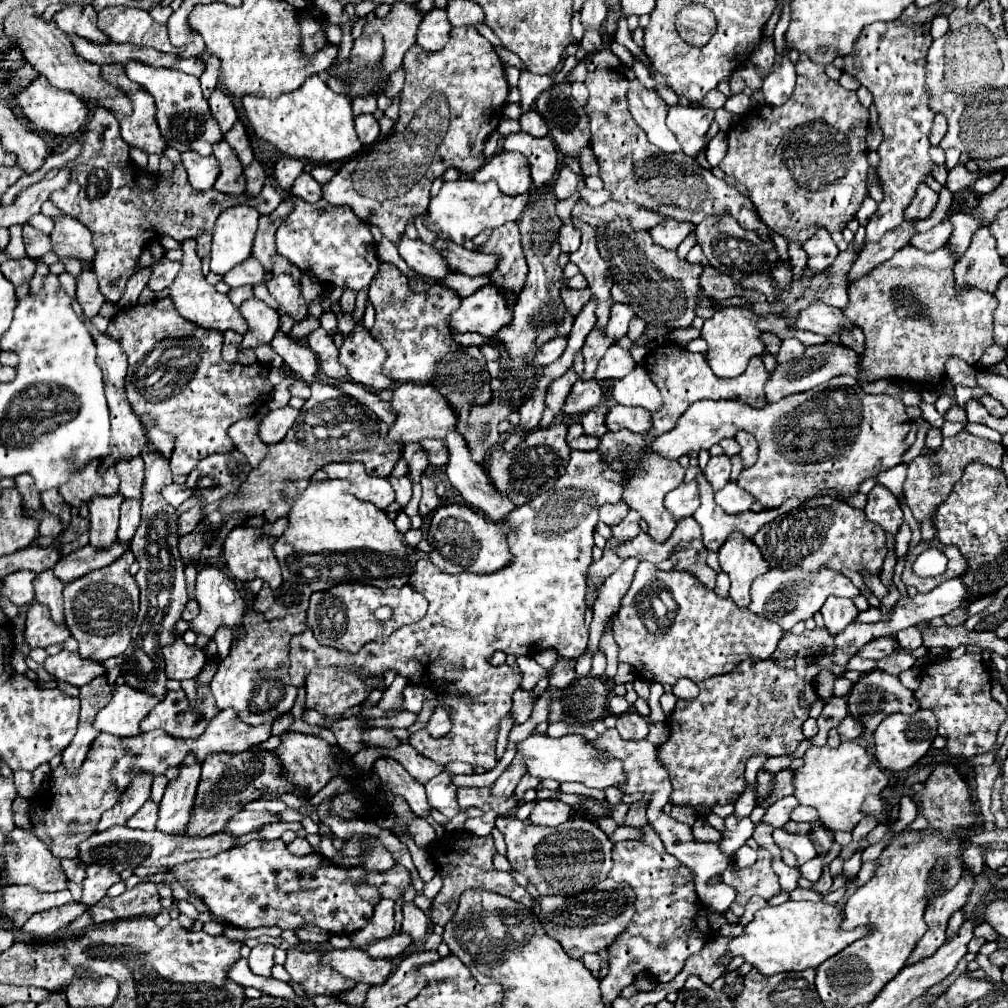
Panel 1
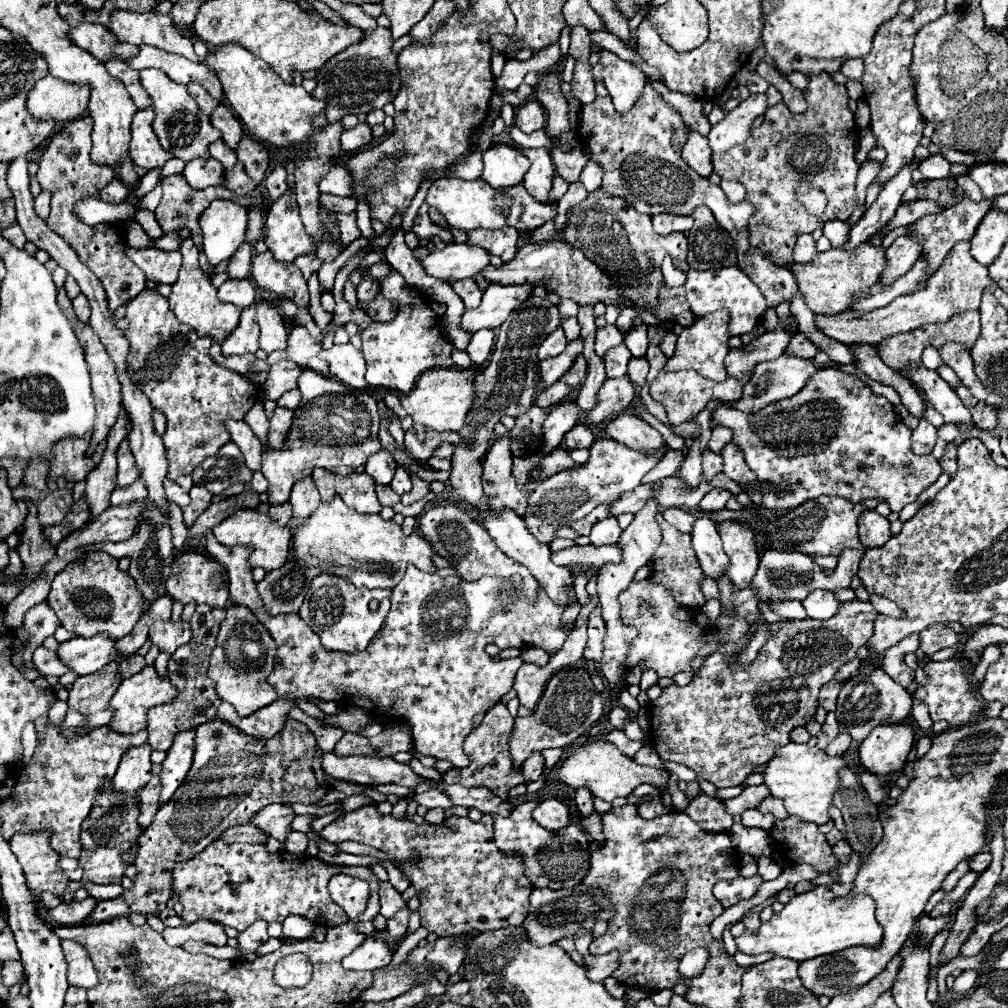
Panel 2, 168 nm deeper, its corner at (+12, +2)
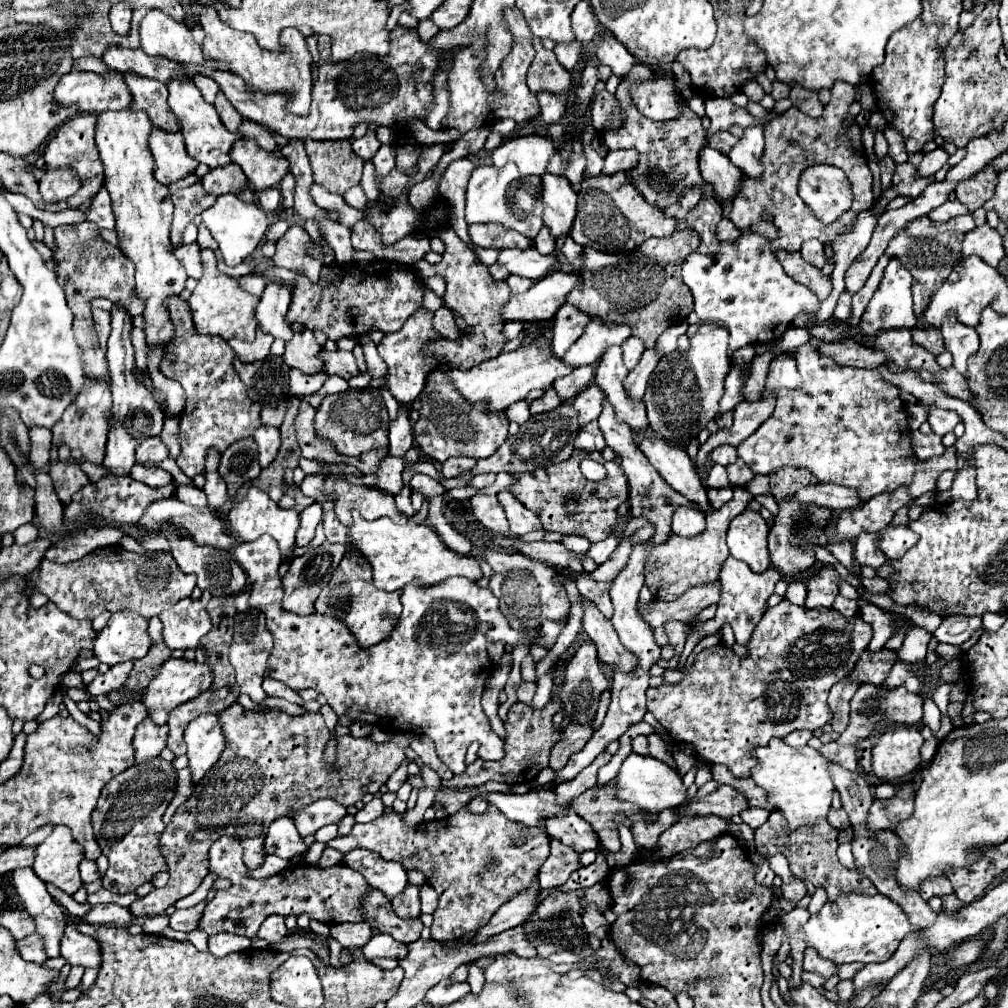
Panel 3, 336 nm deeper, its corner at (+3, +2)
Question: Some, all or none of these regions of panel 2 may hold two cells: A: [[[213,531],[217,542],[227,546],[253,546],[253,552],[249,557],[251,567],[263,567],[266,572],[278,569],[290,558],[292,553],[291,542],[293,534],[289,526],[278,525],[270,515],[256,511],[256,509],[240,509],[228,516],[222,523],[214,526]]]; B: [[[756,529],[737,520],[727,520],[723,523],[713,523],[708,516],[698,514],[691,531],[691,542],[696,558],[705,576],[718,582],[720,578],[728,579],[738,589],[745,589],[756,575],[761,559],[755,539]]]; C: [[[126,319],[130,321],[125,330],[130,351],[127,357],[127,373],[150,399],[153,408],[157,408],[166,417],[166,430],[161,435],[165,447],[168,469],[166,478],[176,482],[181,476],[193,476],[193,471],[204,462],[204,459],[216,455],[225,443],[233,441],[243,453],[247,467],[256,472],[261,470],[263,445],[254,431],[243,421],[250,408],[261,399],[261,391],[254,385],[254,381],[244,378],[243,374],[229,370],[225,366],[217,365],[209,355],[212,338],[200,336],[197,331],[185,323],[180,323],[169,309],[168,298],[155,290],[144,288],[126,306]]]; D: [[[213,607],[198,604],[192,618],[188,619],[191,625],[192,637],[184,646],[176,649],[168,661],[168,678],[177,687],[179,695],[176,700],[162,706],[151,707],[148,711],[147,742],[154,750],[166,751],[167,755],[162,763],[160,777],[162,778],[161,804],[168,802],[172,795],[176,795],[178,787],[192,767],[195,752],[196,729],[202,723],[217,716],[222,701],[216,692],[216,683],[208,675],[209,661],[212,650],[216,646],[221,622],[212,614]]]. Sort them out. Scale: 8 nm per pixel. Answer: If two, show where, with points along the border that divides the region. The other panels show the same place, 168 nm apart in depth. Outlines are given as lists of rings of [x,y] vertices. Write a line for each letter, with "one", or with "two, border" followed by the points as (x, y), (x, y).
A: one
B: two, border (717, 524), (716, 529), (720, 546), (728, 557), (728, 565), (725, 570), (727, 578)
C: two, border (242, 420), (230, 418), (224, 424), (231, 439)
D: two, border (194, 728), (181, 729), (173, 737), (172, 744), (167, 752)

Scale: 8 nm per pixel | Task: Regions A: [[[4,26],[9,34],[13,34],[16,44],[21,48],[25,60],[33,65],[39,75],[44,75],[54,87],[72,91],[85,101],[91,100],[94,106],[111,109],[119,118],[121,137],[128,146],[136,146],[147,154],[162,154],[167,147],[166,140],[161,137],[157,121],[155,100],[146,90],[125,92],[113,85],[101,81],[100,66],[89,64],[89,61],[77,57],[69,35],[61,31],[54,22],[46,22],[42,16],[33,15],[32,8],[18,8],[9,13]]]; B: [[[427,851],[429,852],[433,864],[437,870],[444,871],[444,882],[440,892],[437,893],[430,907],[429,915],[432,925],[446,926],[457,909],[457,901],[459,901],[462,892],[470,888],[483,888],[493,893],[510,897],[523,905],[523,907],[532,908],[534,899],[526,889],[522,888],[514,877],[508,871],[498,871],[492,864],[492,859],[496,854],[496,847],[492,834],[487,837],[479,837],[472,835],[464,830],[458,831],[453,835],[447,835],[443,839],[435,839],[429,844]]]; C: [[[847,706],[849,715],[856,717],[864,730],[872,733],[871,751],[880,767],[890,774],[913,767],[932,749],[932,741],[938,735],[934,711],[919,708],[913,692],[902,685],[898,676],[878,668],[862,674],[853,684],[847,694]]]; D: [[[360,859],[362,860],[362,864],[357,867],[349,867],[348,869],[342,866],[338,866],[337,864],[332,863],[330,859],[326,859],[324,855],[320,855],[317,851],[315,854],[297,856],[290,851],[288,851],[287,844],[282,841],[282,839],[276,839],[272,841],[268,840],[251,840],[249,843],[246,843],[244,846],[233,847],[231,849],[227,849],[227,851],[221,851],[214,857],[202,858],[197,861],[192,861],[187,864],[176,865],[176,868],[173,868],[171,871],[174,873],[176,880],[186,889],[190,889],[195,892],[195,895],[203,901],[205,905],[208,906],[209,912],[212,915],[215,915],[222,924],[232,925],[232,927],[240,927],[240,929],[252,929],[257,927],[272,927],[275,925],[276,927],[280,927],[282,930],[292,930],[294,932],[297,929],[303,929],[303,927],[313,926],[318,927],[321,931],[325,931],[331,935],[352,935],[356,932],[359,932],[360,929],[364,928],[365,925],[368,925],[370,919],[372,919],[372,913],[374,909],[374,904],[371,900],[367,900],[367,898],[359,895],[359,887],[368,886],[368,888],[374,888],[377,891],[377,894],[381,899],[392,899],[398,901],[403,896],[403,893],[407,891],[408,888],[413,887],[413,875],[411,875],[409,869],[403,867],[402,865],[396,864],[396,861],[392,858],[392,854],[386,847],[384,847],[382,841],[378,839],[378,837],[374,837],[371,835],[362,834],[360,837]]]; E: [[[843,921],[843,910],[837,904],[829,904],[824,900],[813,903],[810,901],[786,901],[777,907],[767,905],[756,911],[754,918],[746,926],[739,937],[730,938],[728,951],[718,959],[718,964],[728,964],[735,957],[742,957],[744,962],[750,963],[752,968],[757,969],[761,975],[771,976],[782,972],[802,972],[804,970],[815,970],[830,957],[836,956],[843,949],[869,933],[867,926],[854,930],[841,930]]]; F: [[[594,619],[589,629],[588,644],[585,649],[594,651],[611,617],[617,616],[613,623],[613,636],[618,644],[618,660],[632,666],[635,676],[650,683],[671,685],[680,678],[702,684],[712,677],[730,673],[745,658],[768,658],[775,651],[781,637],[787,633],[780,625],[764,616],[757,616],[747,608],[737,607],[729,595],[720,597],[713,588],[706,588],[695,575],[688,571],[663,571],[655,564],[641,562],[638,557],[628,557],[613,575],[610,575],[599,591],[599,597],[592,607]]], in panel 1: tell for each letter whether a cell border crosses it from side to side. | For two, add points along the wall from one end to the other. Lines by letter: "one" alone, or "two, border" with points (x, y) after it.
A: two, border (125, 92), (124, 94), (128, 99), (131, 110), (129, 113), (123, 113), (118, 117)
B: one
C: two, border (919, 708), (910, 714), (899, 712), (889, 714), (872, 733)
D: two, border (396, 864), (384, 872), (366, 871), (359, 865)
E: one
F: two, border (640, 561), (635, 568), (631, 583), (619, 600), (616, 611), (617, 615)

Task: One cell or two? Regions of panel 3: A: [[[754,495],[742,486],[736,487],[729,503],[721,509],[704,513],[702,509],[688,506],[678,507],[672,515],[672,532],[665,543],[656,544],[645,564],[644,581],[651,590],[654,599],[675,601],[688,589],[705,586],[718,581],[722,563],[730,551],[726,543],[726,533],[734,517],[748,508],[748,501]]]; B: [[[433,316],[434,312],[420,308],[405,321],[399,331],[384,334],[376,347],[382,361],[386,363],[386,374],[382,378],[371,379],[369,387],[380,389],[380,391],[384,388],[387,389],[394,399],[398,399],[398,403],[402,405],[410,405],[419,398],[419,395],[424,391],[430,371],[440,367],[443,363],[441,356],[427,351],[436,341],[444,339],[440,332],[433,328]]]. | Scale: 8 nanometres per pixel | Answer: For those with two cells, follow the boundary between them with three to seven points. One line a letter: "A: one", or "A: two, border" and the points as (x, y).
A: two, border (706, 513), (705, 528), (699, 534), (683, 536), (672, 532)
B: one

